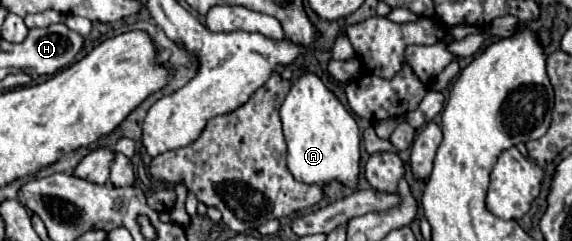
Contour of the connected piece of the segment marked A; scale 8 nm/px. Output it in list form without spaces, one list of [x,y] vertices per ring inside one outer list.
[[[306,72],[292,82],[280,108],[280,120],[288,144],[288,170],[306,184],[328,184],[340,180],[346,186],[358,184],[360,174],[360,130],[352,114],[326,88],[320,76]]]

